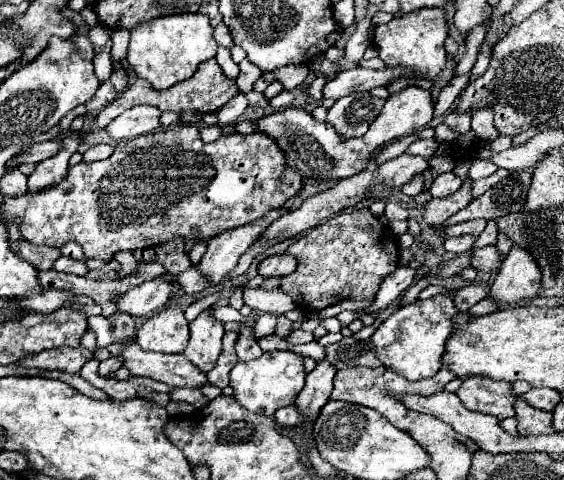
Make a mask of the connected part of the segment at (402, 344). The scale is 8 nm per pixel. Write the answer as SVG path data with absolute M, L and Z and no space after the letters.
M454 292L400 306L388 316L388 320L378 326L370 340L376 346L376 358L380 358L384 368L394 370L410 382L432 378L432 374L442 368L440 358L444 354L444 344L452 334L452 316L458 314L452 298Z

